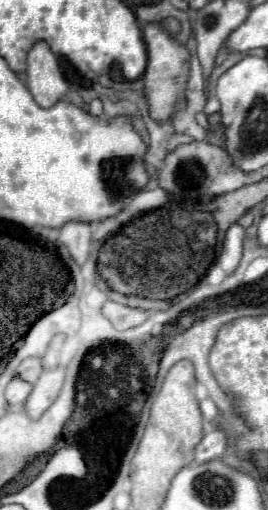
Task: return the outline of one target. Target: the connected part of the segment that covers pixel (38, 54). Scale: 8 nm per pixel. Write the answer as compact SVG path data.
M45 41L35 43L27 55L27 87L41 107L53 107L67 95L69 85Z

